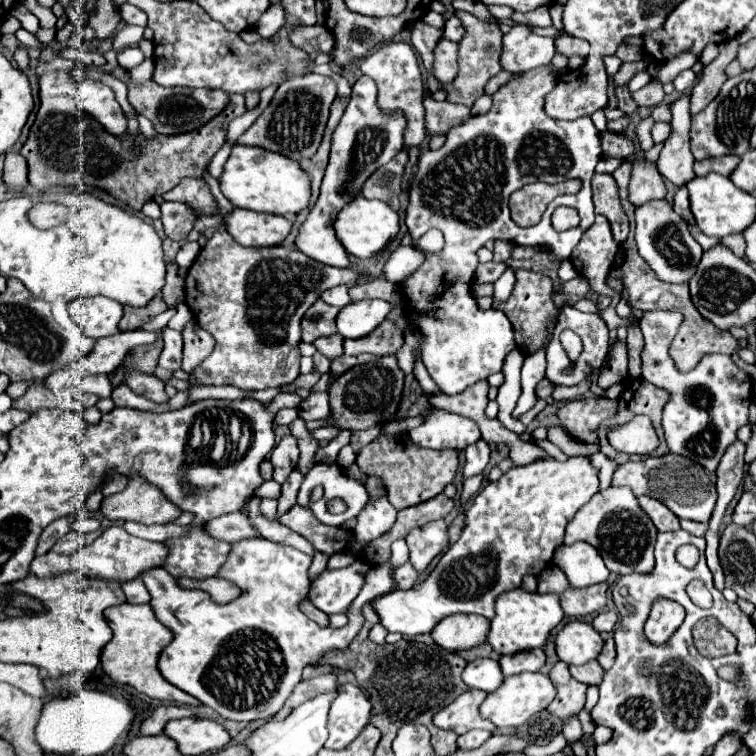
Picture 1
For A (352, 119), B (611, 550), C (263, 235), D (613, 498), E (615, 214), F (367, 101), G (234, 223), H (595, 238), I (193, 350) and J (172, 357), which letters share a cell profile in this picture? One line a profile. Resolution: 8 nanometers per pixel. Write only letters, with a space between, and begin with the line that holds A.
A F
B D
C G
E
H
I
J

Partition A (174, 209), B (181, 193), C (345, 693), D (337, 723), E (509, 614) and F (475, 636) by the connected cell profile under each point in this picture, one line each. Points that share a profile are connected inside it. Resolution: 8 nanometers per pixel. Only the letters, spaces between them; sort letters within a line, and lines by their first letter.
A
B
C D
E
F

